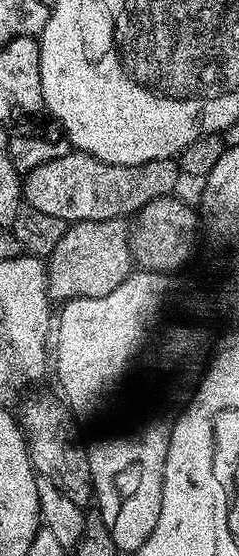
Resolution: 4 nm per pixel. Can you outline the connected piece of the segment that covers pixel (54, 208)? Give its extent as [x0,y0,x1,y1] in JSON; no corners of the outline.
[23,152,182,224]

